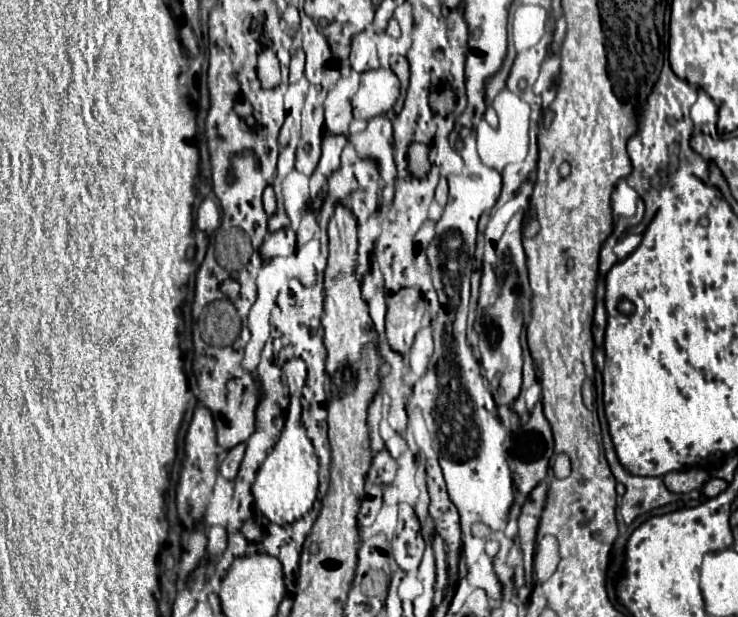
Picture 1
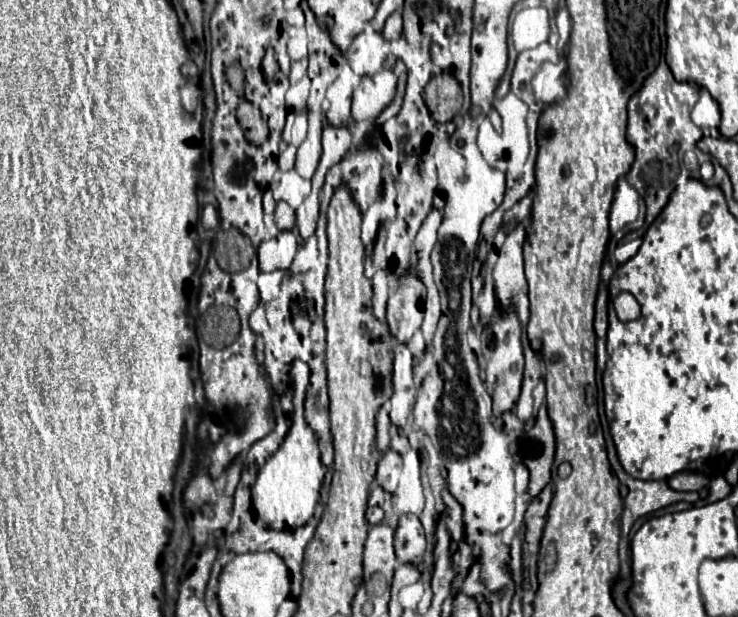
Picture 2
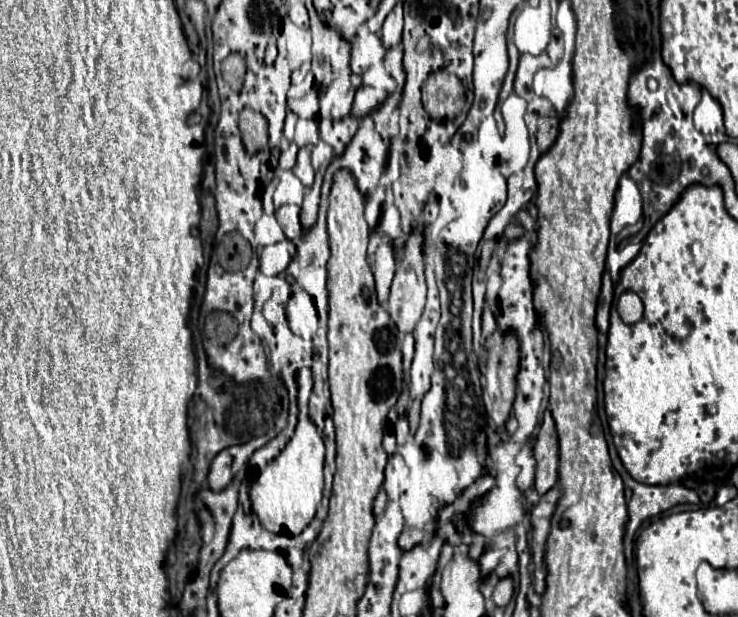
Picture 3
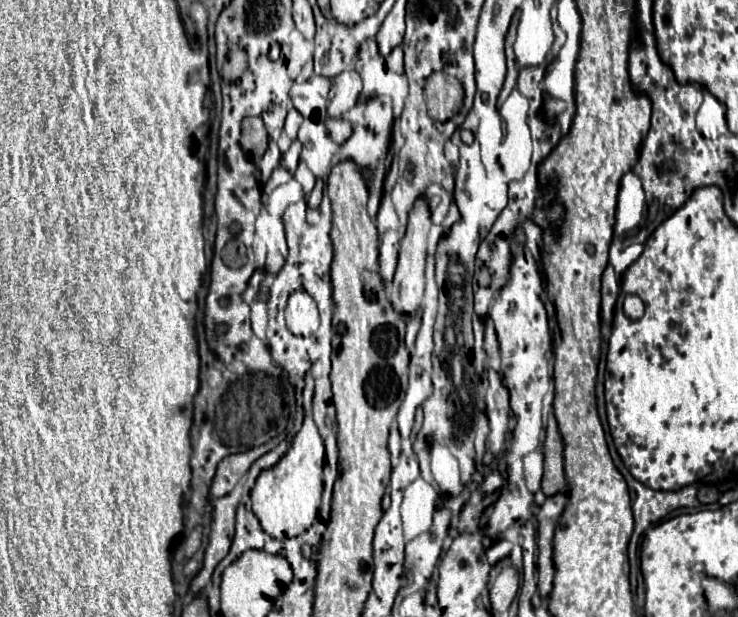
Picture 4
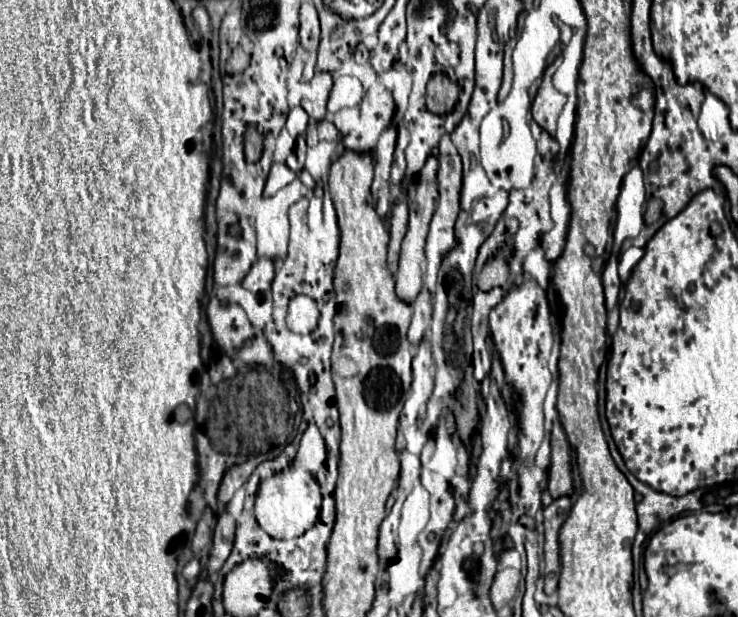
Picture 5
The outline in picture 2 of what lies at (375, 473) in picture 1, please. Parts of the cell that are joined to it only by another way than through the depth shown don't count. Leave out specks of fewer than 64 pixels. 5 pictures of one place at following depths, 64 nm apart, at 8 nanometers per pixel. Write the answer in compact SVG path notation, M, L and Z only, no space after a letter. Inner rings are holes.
M384 454L376 468L376 482L386 492L394 492L400 474L402 474L402 458L398 454Z

